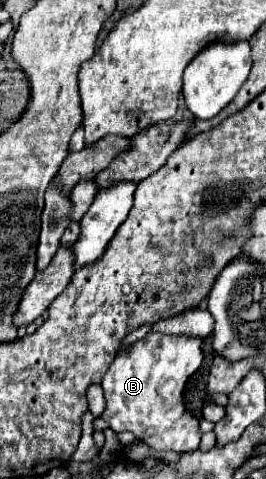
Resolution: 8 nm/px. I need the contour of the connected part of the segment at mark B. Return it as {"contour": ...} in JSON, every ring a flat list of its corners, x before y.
{"contour":[[148,332,138,342,126,346,110,364,102,388,106,410,102,418,118,432,132,432,146,446,164,452,190,452,200,446,200,420,186,408,184,388,202,364,202,338,184,334]]}

